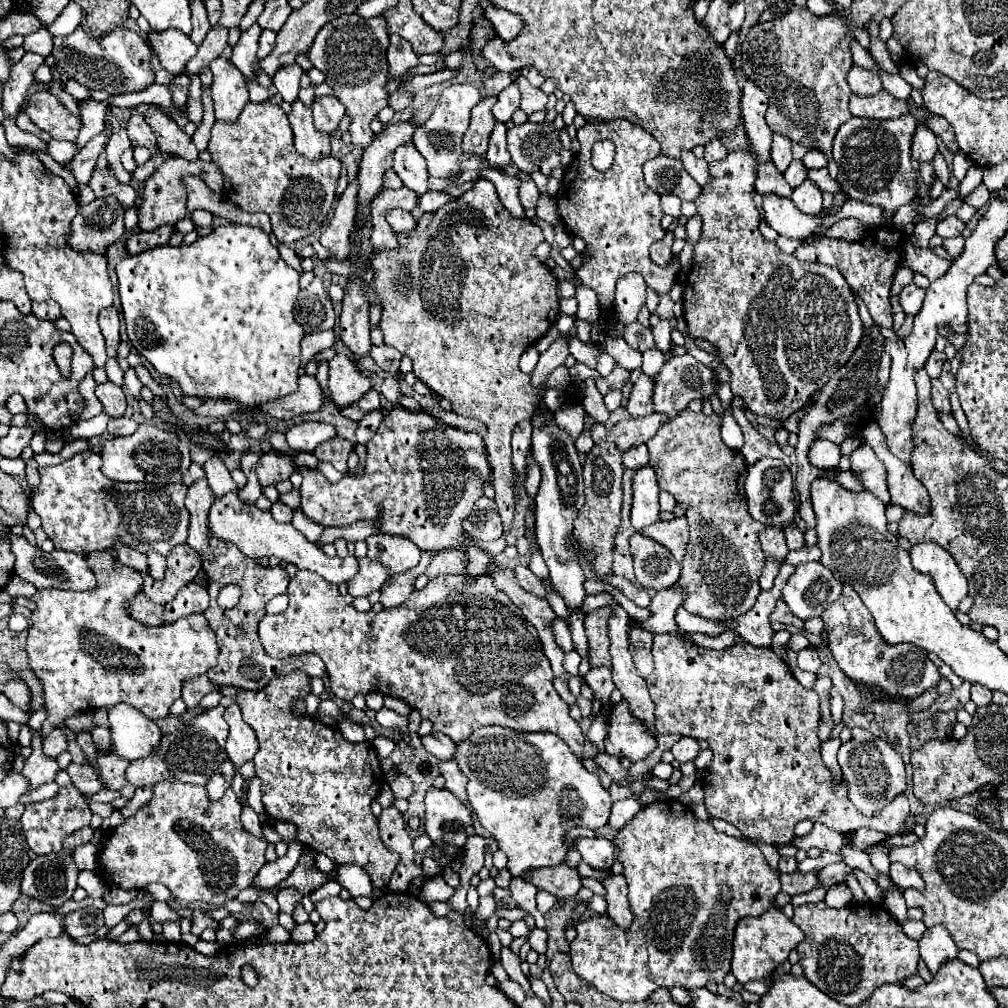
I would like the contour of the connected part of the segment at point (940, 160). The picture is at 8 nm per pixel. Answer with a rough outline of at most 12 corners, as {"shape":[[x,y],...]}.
{"shape":[[937,154],[933,168],[937,178],[949,188],[949,170],[945,158]]}

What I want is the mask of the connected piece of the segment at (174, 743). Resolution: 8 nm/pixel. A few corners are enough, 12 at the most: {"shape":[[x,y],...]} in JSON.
{"shape":[[225,708],[183,714],[185,728],[133,760],[127,782],[205,784],[227,760]]}

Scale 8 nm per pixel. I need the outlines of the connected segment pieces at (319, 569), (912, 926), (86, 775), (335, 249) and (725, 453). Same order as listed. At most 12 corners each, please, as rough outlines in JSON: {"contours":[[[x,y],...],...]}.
{"contours":[[[215,498],[209,532],[249,558],[277,558],[343,584],[357,558],[329,558],[293,524],[245,504]],[[917,920],[903,922],[903,932],[919,940],[927,926]],[[69,764],[71,782],[85,794],[101,790],[95,772],[85,764]],[[357,176],[337,200],[321,244],[345,260],[357,212]],[[685,410],[647,442],[687,508],[683,608],[749,612],[763,552],[745,462],[717,414]]]}

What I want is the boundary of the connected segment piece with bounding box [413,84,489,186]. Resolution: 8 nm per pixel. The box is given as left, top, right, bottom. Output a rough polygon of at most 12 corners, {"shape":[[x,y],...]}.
{"shape":[[473,84],[443,90],[413,144],[431,176],[477,180],[485,158],[461,162],[461,138],[481,94]]}

